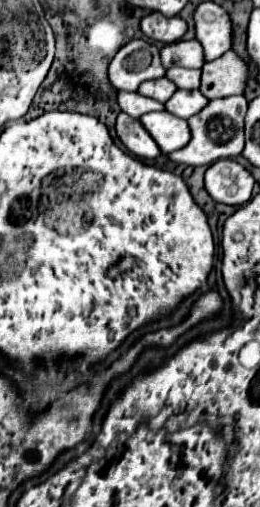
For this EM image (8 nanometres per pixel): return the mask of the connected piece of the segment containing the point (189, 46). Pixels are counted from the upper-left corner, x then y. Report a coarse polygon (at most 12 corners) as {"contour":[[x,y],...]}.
{"contour":[[178,40],[160,52],[162,64],[202,68],[198,40]]}

